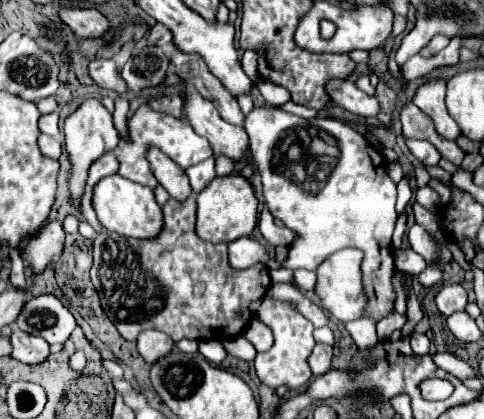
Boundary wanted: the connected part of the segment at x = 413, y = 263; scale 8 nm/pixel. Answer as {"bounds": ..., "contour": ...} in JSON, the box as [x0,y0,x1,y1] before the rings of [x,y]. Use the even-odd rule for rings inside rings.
{"bounds":[394,250,426,276],"contour":[[[398,250],[394,260],[396,260],[396,268],[398,268],[400,272],[408,272],[408,274],[412,274],[412,276],[420,274],[420,272],[426,268],[424,258],[422,258],[420,254],[412,252],[412,250]]]}

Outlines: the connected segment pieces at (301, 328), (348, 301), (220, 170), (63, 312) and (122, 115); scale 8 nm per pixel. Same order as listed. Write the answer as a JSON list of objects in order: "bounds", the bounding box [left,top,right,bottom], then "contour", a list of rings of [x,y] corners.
[{"bounds":[254,296,316,390],"contour":[[[264,296],[262,302],[254,304],[254,316],[260,322],[264,322],[274,334],[274,346],[268,352],[258,354],[254,359],[254,367],[259,380],[273,389],[281,385],[292,390],[305,386],[312,378],[312,372],[306,364],[306,358],[310,356],[310,352],[316,344],[312,338],[314,326],[302,314],[292,310],[290,304],[274,302],[268,296]]]},{"bounds":[314,248,366,322],"contour":[[[346,248],[340,250],[336,254],[332,254],[330,258],[326,258],[318,268],[318,280],[314,286],[314,292],[318,294],[322,308],[326,312],[330,312],[336,320],[340,322],[350,322],[350,320],[358,320],[362,318],[362,310],[366,304],[364,292],[362,292],[362,274],[360,274],[360,252],[354,248]]]},{"bounds":[216,156,234,176],"contour":[[[216,156],[216,176],[228,176],[234,172],[234,162],[226,156]]]},{"bounds":[16,294,76,344],"contour":[[[40,294],[26,300],[16,326],[44,338],[48,344],[64,344],[76,328],[76,320],[54,294]]]},{"bounds":[113,98,129,139],"contour":[[[118,98],[115,100],[113,122],[115,128],[118,130],[120,135],[125,139],[127,139],[128,137],[127,119],[129,108],[129,101],[126,98]]]}]

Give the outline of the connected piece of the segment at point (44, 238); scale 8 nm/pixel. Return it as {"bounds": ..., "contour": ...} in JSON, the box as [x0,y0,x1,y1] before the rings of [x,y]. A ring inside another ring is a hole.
{"bounds":[24,220,66,272],"contour":[[[54,220],[44,224],[44,228],[30,240],[30,246],[26,244],[24,258],[28,260],[32,272],[42,272],[48,264],[54,264],[58,256],[62,254],[66,233],[62,230],[62,222]]]}

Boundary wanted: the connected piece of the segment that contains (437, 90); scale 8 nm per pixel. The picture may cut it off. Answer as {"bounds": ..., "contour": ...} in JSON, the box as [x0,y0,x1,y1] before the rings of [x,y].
{"bounds":[414,82,460,140],"contour":[[[428,82],[418,88],[414,96],[414,104],[432,118],[436,132],[446,138],[446,140],[456,140],[460,136],[458,124],[450,120],[450,114],[444,104],[444,94],[446,94],[446,84],[444,82]]]}

